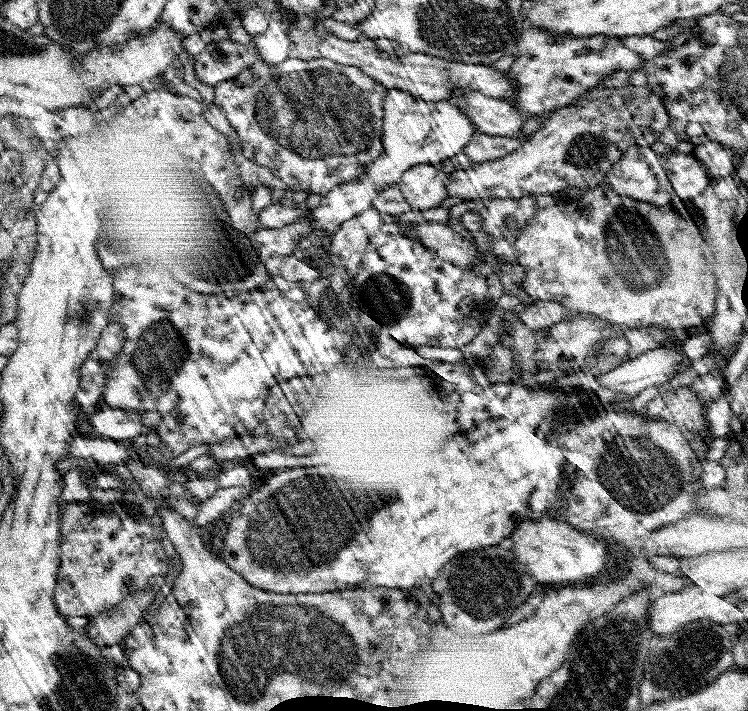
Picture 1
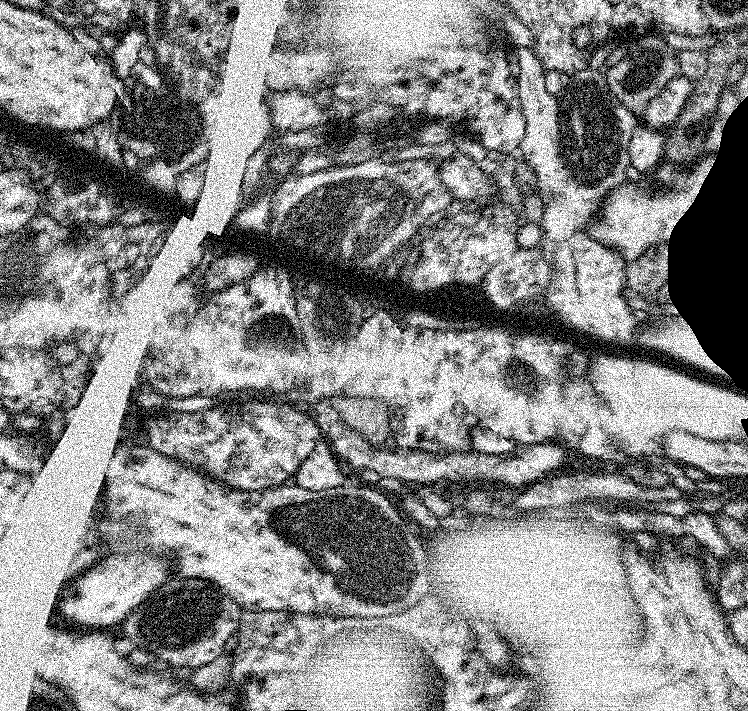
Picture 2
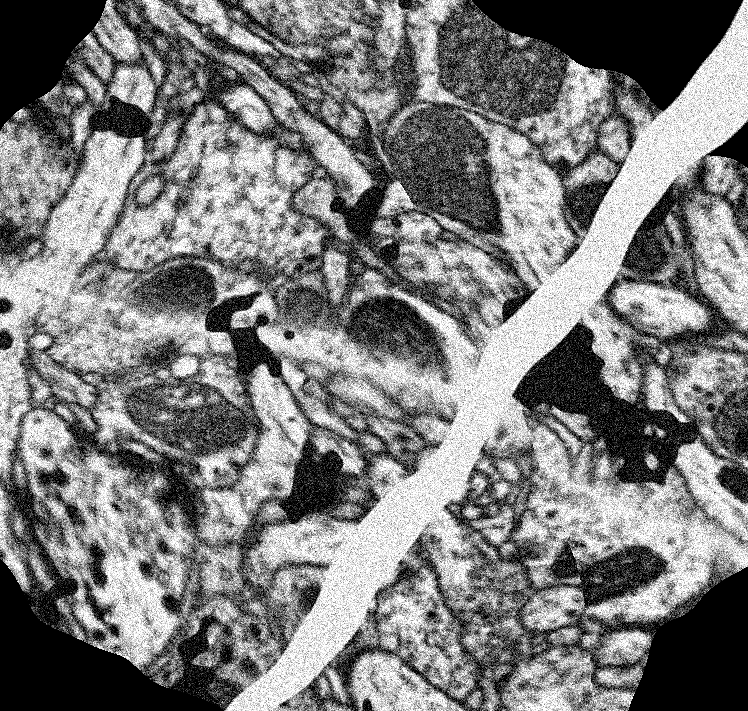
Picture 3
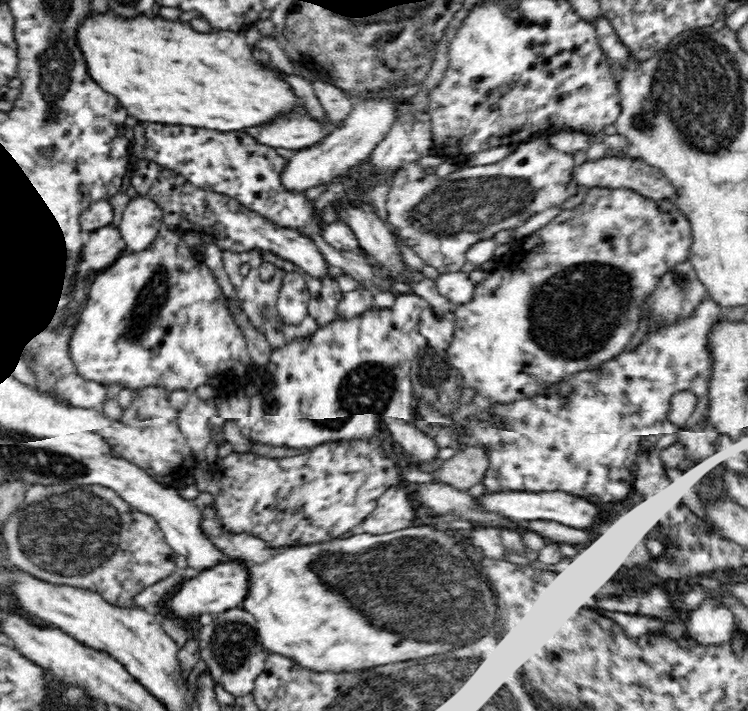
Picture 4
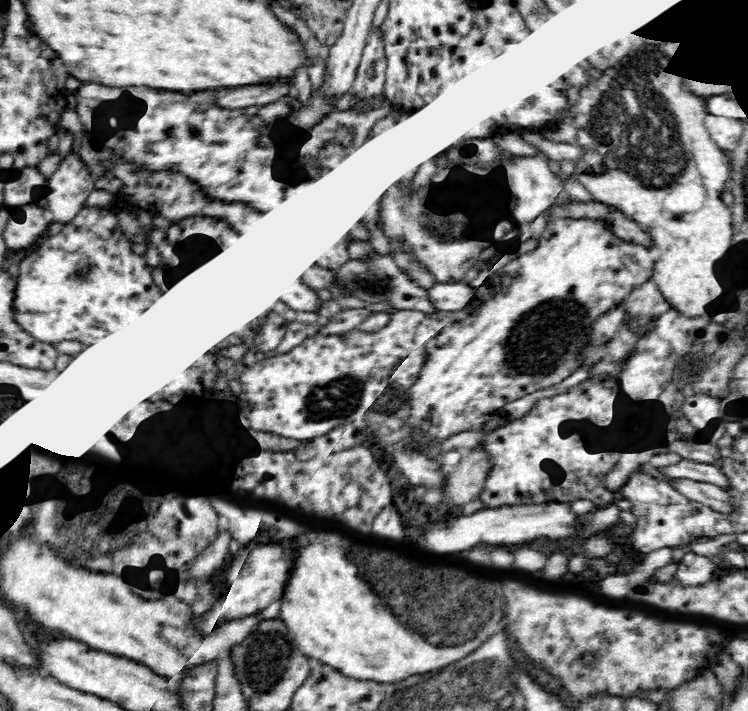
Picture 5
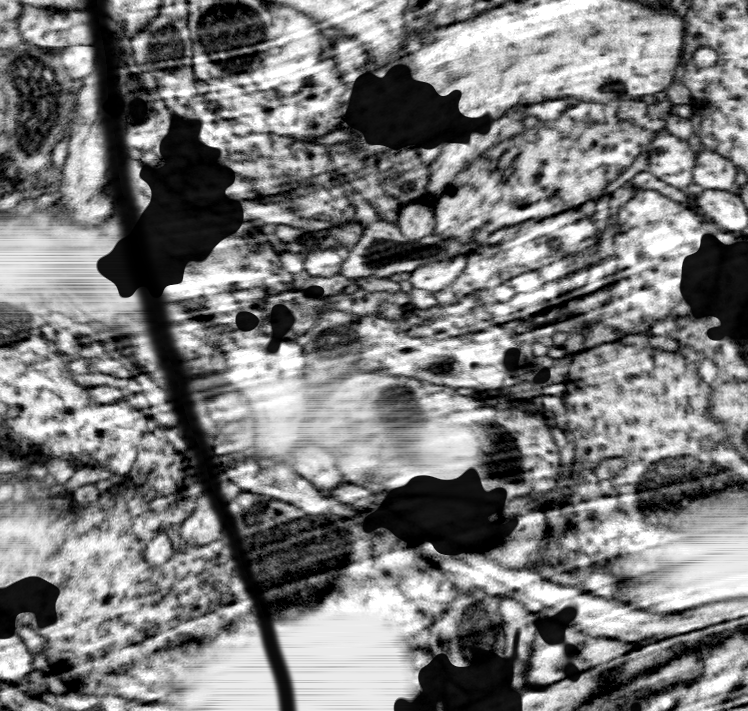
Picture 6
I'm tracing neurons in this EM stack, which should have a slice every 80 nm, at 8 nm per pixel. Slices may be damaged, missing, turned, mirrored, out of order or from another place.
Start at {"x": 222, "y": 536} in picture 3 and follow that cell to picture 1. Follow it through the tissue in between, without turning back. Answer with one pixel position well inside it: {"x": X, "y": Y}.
{"x": 416, "y": 131}

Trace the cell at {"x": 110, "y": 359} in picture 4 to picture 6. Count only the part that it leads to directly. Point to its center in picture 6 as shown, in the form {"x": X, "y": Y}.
{"x": 669, "y": 264}

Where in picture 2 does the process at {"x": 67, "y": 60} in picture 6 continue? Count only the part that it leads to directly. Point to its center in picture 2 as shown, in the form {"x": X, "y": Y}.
{"x": 645, "y": 148}

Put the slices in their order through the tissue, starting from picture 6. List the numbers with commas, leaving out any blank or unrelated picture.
6, 5, 4, 3, 2, 1

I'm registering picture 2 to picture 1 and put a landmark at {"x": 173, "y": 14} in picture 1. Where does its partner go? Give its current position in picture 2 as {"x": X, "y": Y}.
{"x": 518, "y": 130}

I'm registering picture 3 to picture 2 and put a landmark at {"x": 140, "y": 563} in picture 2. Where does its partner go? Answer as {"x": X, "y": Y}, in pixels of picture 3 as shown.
{"x": 649, "y": 317}

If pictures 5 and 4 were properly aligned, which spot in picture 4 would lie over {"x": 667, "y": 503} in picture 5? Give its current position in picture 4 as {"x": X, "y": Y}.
{"x": 683, "y": 518}

